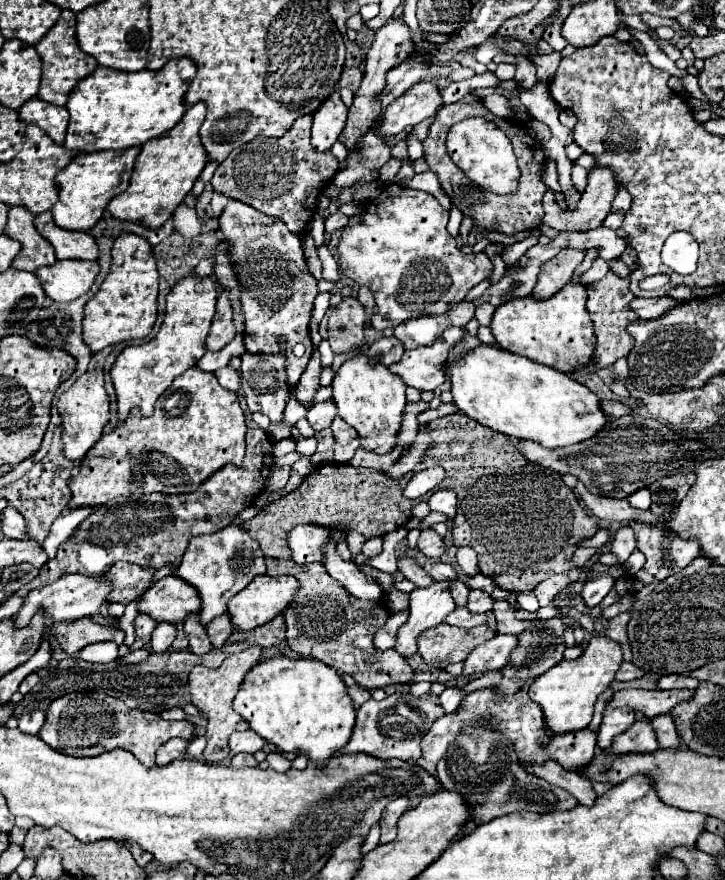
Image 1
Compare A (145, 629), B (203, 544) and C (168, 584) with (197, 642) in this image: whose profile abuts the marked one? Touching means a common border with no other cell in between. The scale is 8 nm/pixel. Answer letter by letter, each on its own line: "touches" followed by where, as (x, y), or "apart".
A: apart
B: touches (200, 621)
C: touches (189, 613)

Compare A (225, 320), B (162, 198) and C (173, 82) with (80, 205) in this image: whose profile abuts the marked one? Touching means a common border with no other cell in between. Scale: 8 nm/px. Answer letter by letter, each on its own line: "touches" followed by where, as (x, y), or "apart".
A: apart
B: touches (128, 183)
C: touches (110, 149)

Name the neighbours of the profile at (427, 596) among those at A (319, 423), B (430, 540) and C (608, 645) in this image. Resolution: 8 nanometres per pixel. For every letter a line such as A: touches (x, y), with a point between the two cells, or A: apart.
A: apart
B: apart
C: apart

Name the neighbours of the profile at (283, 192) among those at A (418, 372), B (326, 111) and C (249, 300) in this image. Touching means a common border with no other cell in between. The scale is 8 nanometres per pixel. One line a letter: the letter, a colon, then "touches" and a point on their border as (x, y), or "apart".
A: apart
B: touches (310, 138)
C: touches (267, 215)

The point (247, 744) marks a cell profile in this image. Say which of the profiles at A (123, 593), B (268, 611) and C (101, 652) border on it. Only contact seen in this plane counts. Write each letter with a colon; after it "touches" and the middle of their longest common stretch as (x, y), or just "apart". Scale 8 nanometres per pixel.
A: apart
B: apart
C: apart

